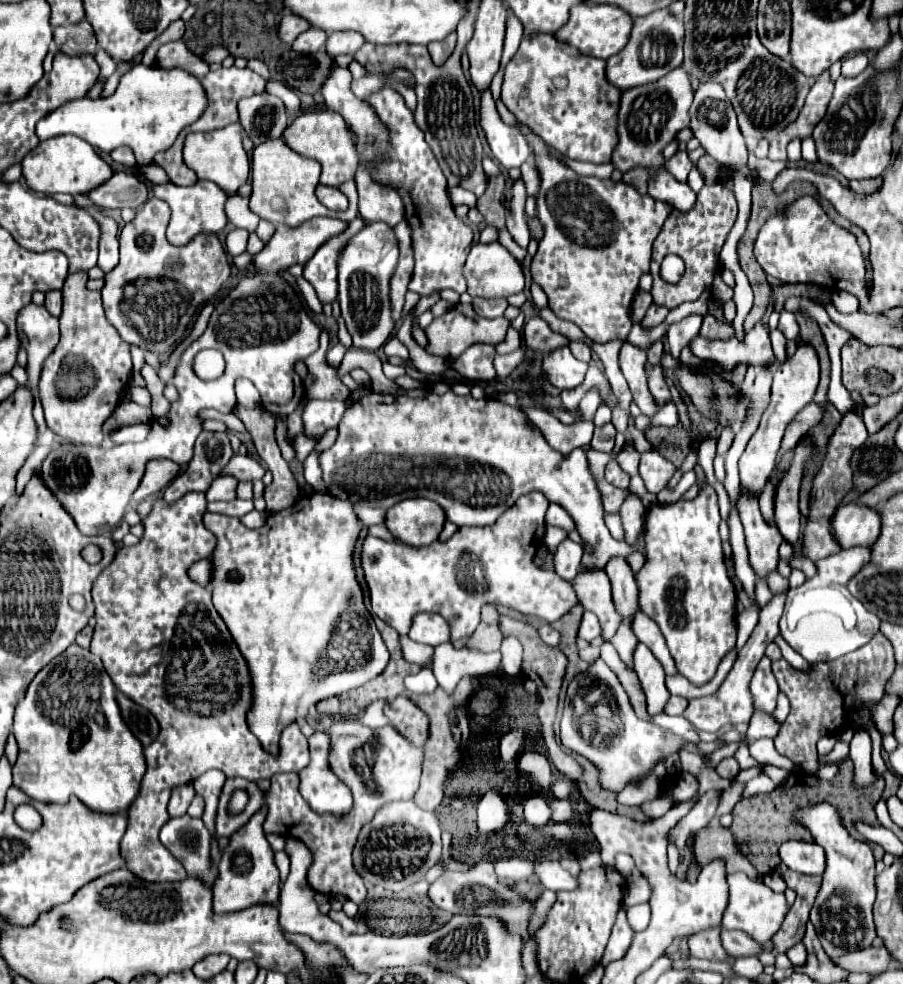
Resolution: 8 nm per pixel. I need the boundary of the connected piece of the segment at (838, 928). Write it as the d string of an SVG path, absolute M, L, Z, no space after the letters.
M812 804L794 812L794 820L808 828L814 836L814 842L820 844L826 852L826 870L822 872L822 886L814 900L810 920L822 940L822 946L828 956L842 956L852 950L868 948L874 938L872 922L872 904L876 898L876 870L874 856L866 842L856 840L842 824L840 812L828 804Z

